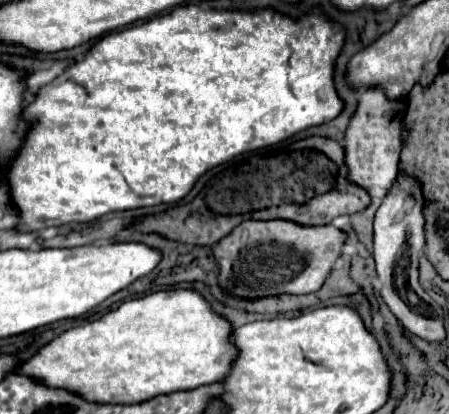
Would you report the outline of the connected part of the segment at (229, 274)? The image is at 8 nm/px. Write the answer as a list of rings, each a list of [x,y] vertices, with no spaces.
[[[246,220],[234,232],[214,244],[214,256],[220,262],[222,288],[244,296],[260,298],[272,294],[310,294],[322,288],[324,280],[342,254],[348,234],[326,226],[302,226],[290,220]]]

